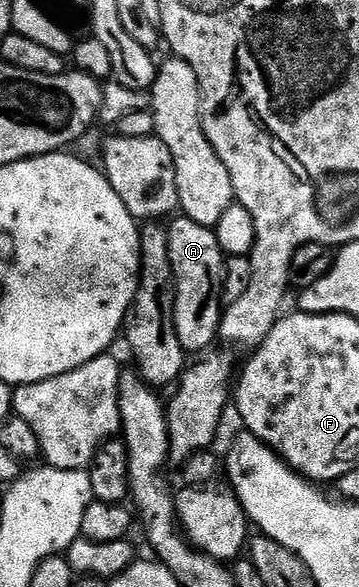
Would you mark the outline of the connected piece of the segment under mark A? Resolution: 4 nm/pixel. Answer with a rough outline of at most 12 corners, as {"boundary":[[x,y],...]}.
{"boundary":[[168,222],[175,331],[200,354],[221,331],[227,255],[213,229]]}

